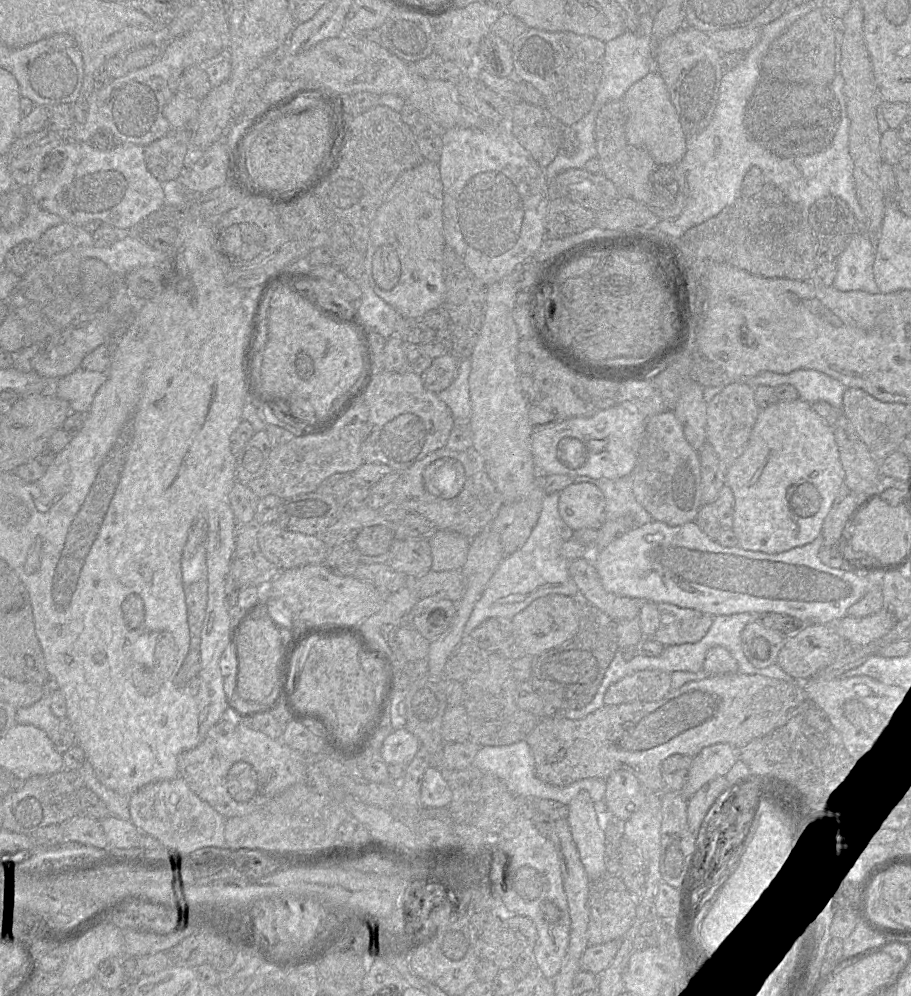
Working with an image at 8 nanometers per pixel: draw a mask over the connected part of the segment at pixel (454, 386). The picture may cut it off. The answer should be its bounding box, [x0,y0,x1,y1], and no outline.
[437,360,471,421]

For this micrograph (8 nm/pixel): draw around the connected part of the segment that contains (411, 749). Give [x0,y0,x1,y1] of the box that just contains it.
[379,728,420,765]

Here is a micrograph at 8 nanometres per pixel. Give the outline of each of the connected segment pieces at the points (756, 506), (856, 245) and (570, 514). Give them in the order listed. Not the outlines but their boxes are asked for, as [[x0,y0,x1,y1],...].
[[725,398,845,554],[832,231,880,293],[559,483,606,531]]

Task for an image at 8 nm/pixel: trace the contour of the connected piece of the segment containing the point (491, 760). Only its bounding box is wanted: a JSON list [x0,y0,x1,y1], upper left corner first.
[473,740,606,814]

